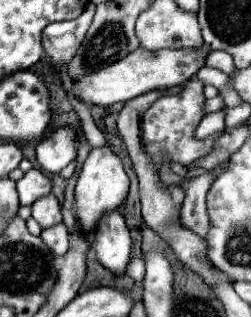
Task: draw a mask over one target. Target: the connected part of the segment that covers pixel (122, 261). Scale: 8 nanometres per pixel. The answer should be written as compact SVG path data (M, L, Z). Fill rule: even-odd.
M118 211L108 213L96 227L92 251L96 259L116 277L126 275L130 263L132 239L124 223L124 217Z

